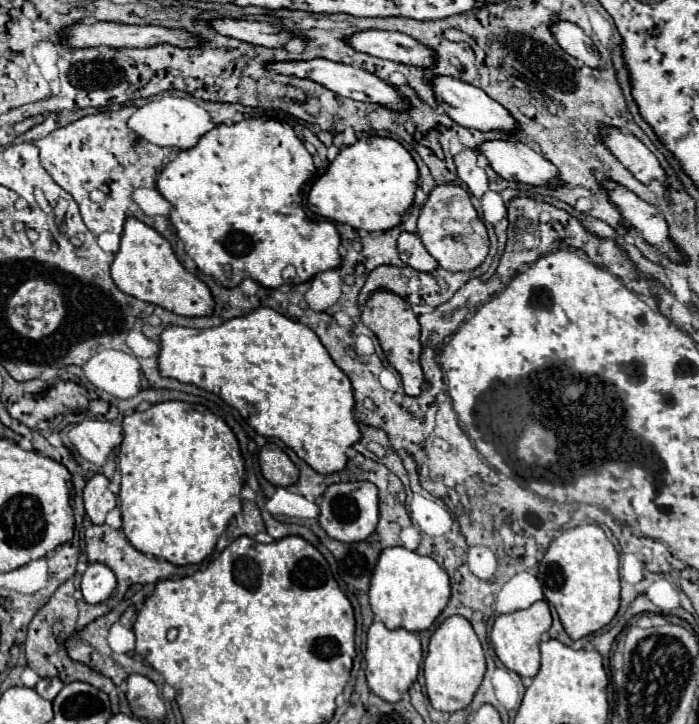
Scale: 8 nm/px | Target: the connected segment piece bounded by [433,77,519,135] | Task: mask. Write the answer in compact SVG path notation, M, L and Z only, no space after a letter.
M435 77L433 81L433 89L435 89L435 97L441 109L445 109L445 113L457 121L463 127L469 129L479 129L479 131L503 131L503 133L517 133L517 121L513 119L513 115L497 101L493 101L483 89L469 85L465 81L459 79L451 79L451 77Z

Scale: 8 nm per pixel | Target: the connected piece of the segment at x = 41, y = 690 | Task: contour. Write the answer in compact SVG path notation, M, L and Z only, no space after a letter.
M43 677L35 687L35 691L49 701L53 701L61 689L63 689L63 681L59 677Z

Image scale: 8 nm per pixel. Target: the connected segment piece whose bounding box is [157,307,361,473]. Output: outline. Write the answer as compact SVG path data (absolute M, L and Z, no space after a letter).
M259 307L211 329L179 325L165 327L159 335L157 369L163 377L191 383L223 397L259 435L281 439L317 473L335 473L345 469L345 451L359 441L361 431L353 417L355 401L351 399L351 381L343 371L339 371L339 367L335 367L335 363L331 363L327 349L307 325L277 313L275 309Z

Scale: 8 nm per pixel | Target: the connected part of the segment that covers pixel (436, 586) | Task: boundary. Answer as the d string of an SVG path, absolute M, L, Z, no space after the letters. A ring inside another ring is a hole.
M387 547L381 551L371 577L371 609L387 629L405 627L407 631L425 631L433 625L437 615L445 609L451 597L451 583L447 573L435 559L423 557L405 547Z

